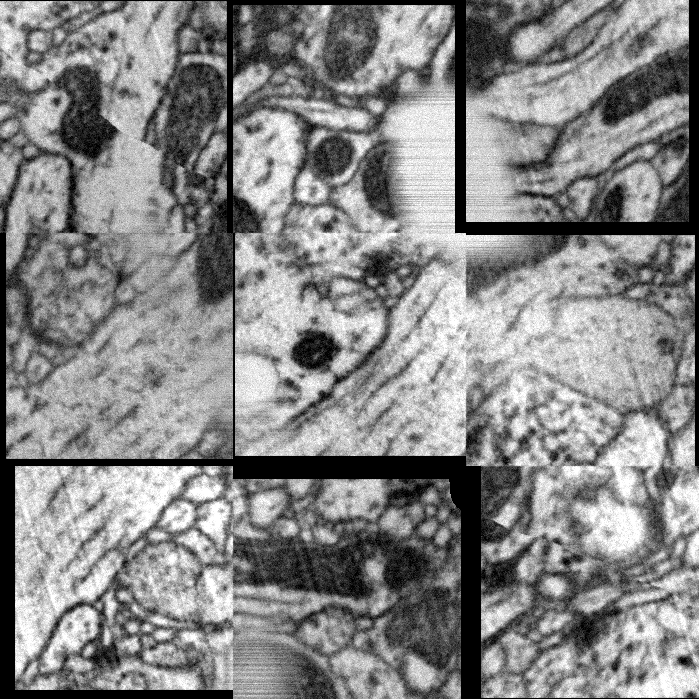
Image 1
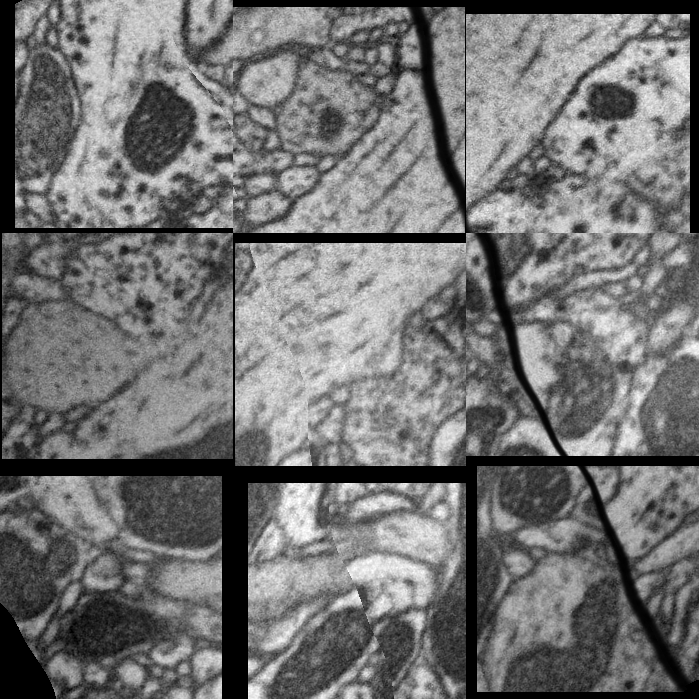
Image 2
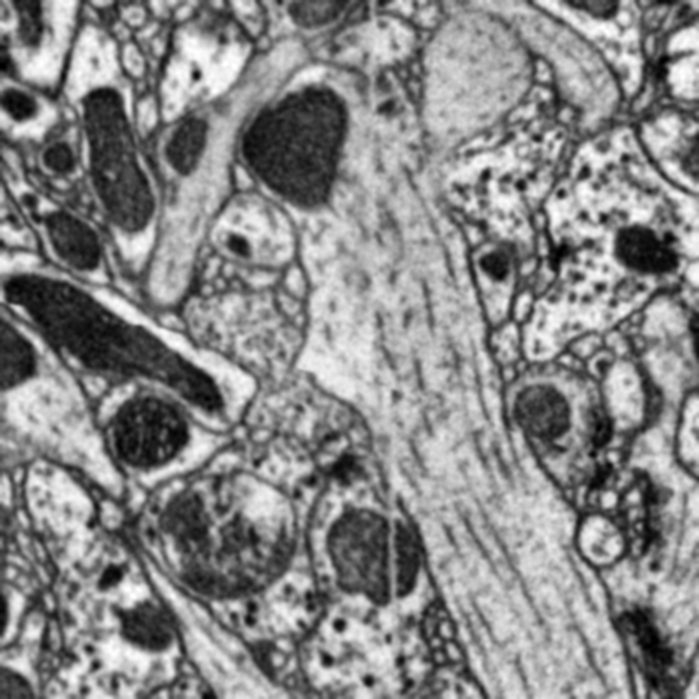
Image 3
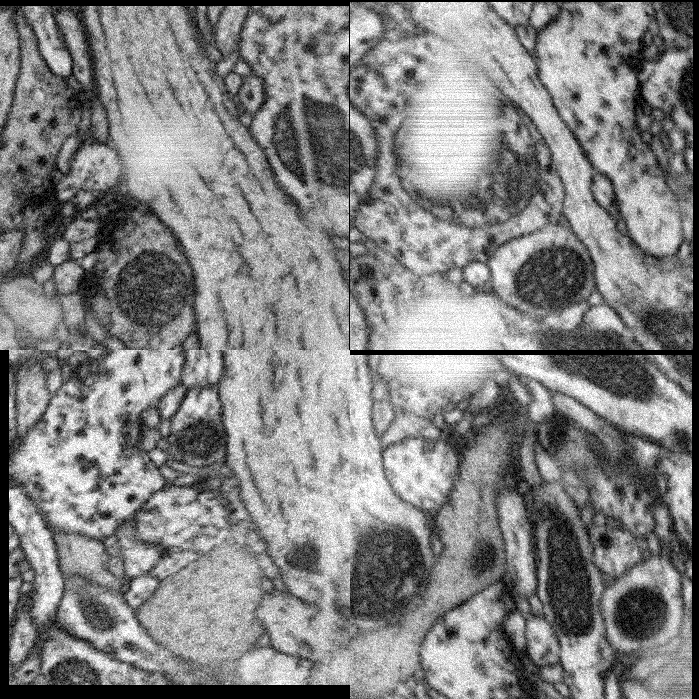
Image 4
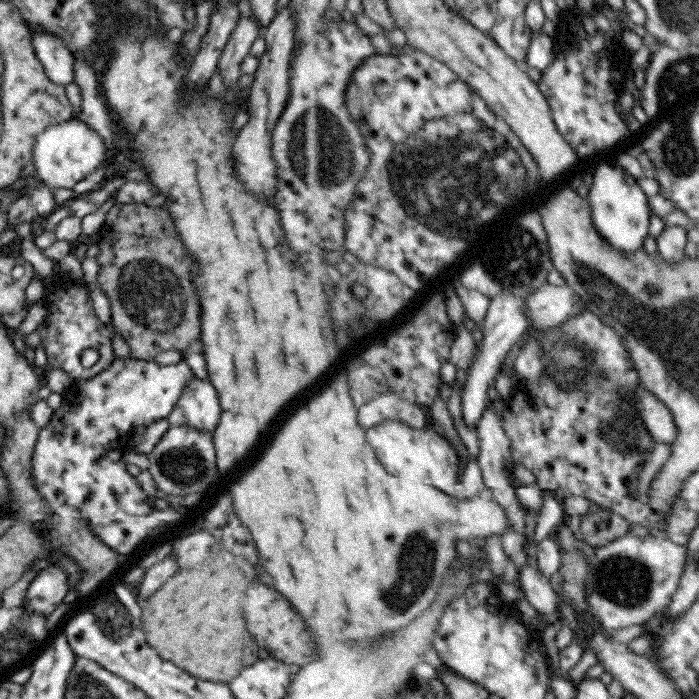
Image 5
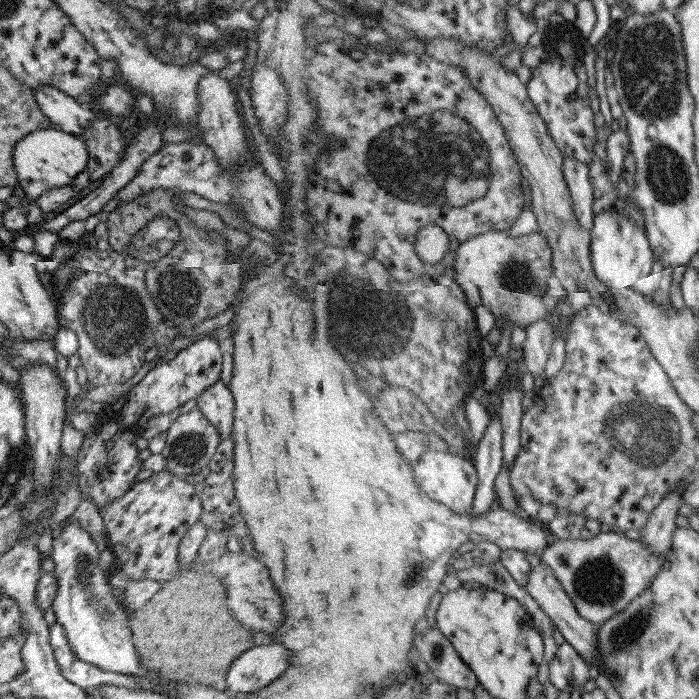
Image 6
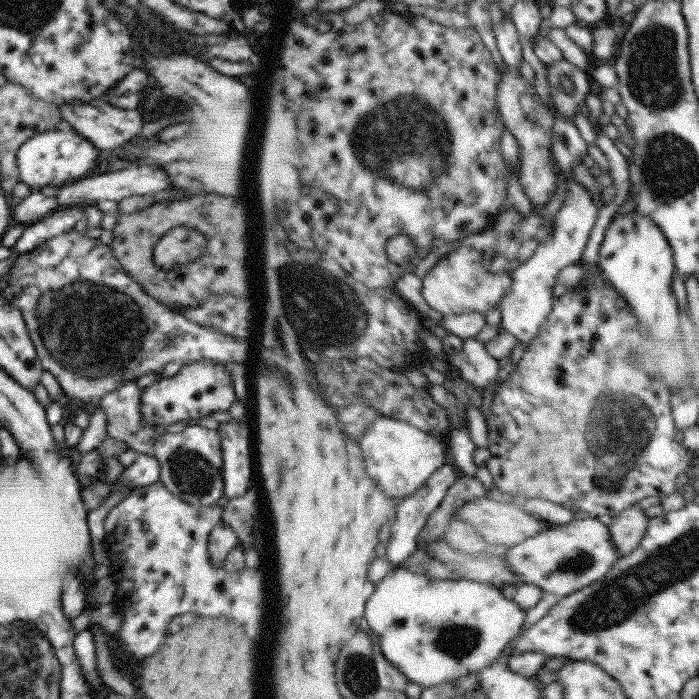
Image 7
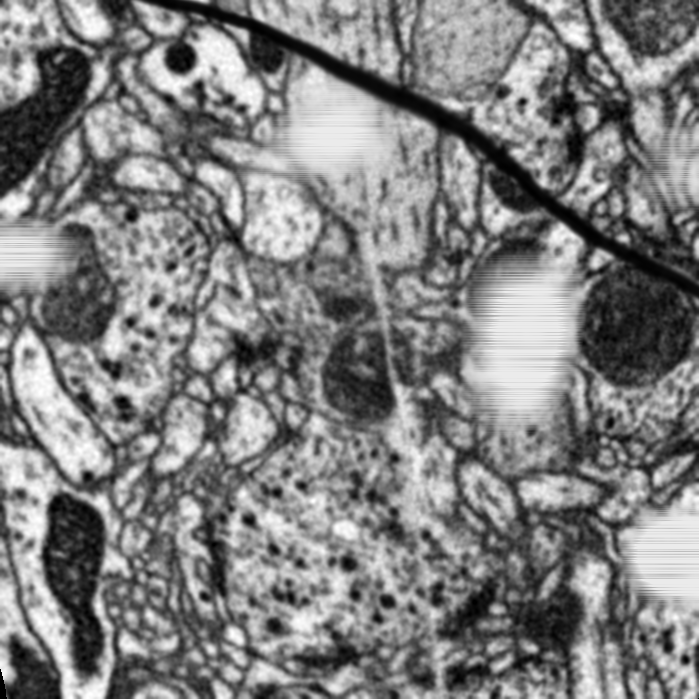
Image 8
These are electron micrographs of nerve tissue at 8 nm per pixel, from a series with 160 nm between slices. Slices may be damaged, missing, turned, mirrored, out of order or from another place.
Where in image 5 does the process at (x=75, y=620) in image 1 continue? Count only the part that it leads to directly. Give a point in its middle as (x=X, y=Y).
(x=63, y=155)

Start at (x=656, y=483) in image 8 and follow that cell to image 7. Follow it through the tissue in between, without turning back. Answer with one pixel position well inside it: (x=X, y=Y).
(x=37, y=207)

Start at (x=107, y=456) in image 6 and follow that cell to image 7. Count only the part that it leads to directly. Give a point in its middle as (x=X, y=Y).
(x=204, y=387)

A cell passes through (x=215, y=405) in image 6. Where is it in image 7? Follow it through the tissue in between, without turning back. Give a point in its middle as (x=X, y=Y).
(x=236, y=437)

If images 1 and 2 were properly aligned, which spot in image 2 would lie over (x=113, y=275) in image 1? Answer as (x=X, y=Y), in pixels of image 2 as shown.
(x=356, y=406)

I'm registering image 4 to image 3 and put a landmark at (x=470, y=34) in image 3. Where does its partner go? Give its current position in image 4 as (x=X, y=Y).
(x=220, y=636)

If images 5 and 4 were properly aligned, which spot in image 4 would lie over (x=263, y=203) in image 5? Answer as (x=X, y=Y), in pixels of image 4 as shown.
(x=263, y=192)

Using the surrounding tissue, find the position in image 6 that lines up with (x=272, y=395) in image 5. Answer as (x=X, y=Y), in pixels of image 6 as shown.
(x=275, y=370)

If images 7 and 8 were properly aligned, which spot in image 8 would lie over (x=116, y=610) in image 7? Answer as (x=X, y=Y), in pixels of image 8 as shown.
(x=559, y=91)

